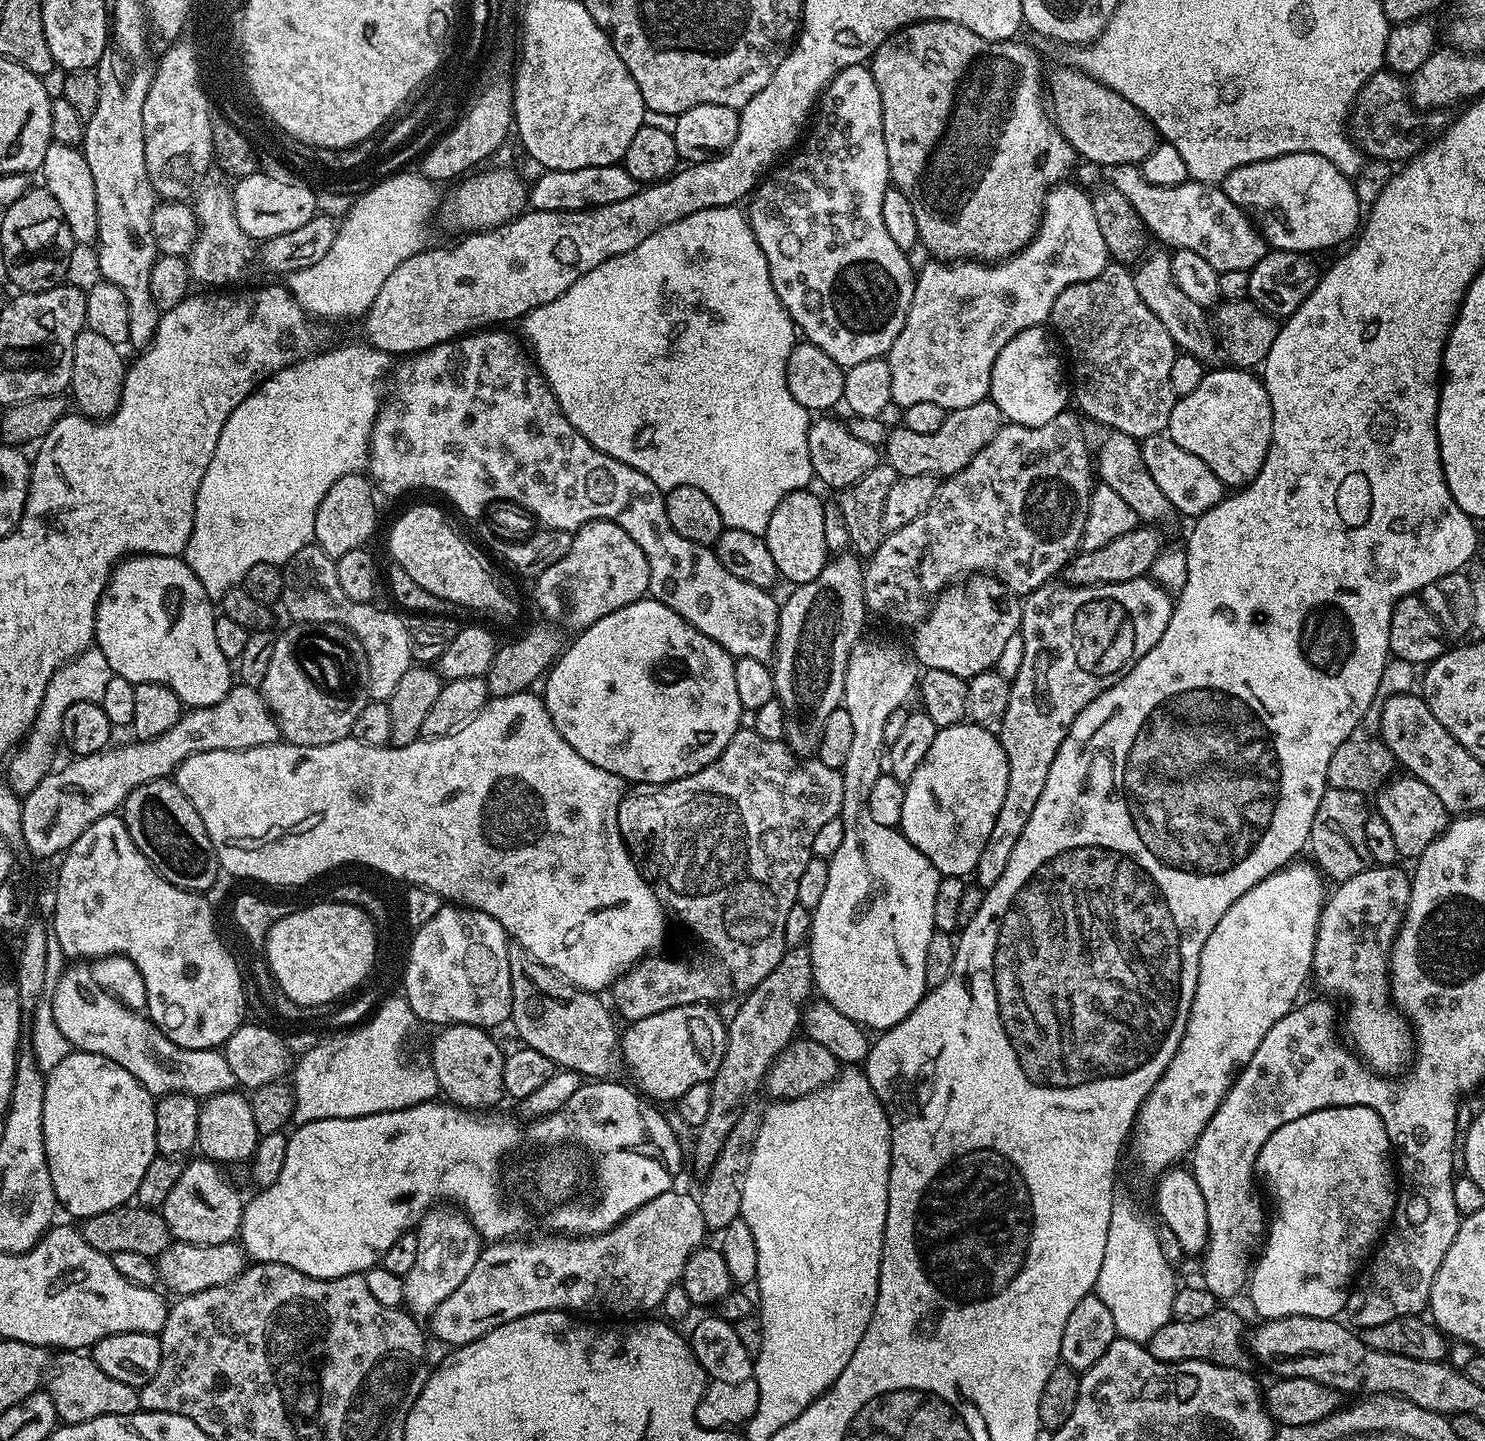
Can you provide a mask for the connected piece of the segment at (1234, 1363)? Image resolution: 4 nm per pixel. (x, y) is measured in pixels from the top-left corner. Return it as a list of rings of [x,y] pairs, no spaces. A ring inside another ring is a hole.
[[[1218,1306],[1204,1318],[1194,1318],[1192,1322],[1170,1319],[1161,1329],[1155,1330],[1146,1343],[1147,1350],[1167,1364],[1177,1364],[1183,1360],[1205,1360],[1211,1364],[1221,1364],[1227,1368],[1244,1368],[1250,1360],[1246,1347],[1246,1328],[1232,1306]]]

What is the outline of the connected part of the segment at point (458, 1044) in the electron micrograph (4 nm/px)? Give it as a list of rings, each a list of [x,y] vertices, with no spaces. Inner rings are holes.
[[[449,1024],[441,1027],[432,1040],[430,1065],[437,1075],[439,1091],[457,1108],[488,1110],[491,1104],[505,1099],[504,1069],[505,1053],[500,1052],[491,1031],[473,1024]]]

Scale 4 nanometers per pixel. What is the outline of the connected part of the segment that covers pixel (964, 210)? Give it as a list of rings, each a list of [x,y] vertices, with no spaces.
[[[921,20],[919,24],[907,24],[898,32],[893,32],[889,36],[886,43],[883,44],[872,55],[870,67],[872,77],[878,86],[878,94],[882,98],[882,134],[886,138],[886,158],[888,159],[888,175],[891,183],[898,189],[902,190],[902,194],[906,194],[906,198],[910,198],[910,206],[914,206],[914,219],[918,222],[919,241],[924,243],[929,254],[940,262],[959,262],[961,260],[979,260],[981,262],[999,262],[1007,260],[1009,256],[1015,252],[1021,252],[1027,244],[1036,237],[1036,232],[1040,229],[1040,216],[1044,213],[1044,196],[1056,187],[1057,184],[1069,179],[1068,171],[1075,164],[1078,164],[1076,151],[1070,146],[1070,142],[1066,142],[1066,138],[1056,129],[1055,123],[1050,115],[1049,109],[1046,107],[1046,92],[1042,87],[1042,72],[1040,76],[1040,60],[1036,57],[1037,49],[1029,46],[1027,43],[1021,42],[1016,44],[1015,39],[1011,40],[987,40],[978,34],[974,34],[974,30],[966,30],[966,26],[958,26],[954,22],[946,22],[945,20]]]

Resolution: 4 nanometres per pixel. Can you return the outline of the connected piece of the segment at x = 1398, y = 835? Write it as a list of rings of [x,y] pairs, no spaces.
[[[1400,774],[1389,779],[1388,783],[1375,793],[1374,799],[1375,811],[1390,825],[1401,857],[1419,858],[1426,846],[1430,846],[1430,842],[1434,842],[1448,830],[1450,813],[1446,806],[1442,806],[1438,794],[1434,794],[1434,790],[1430,790],[1430,786],[1426,786],[1426,782],[1422,782],[1417,776]]]

